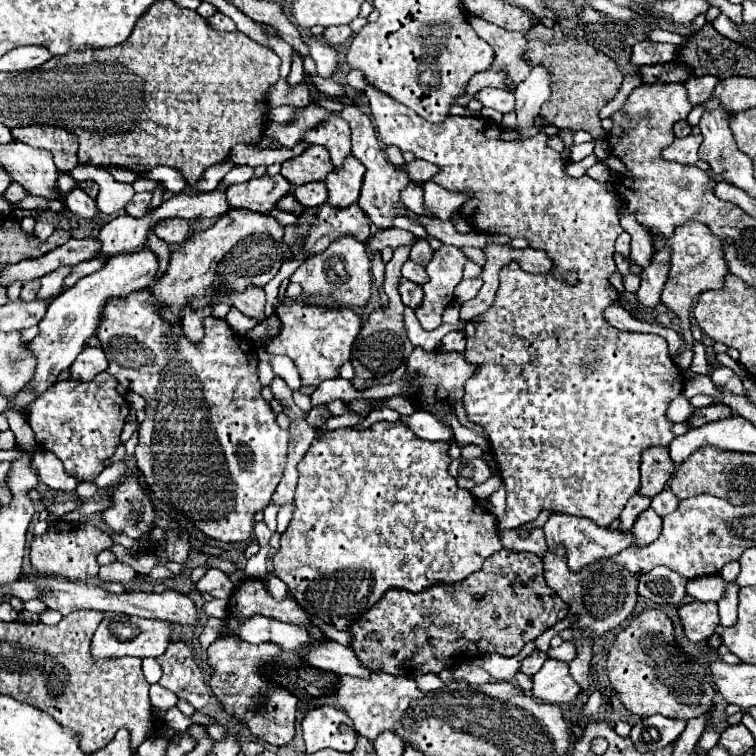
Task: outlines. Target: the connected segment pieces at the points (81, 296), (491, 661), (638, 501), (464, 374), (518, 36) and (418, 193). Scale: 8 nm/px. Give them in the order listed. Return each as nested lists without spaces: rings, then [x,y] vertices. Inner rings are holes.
[[[149,247],[135,253],[121,253],[107,259],[107,263],[99,271],[81,277],[71,289],[63,291],[59,297],[51,301],[39,325],[39,333],[29,345],[29,349],[37,355],[35,377],[29,383],[29,387],[35,389],[35,395],[47,391],[51,383],[57,379],[57,375],[65,371],[75,361],[75,357],[83,351],[87,339],[97,333],[103,307],[107,305],[107,301],[123,299],[129,293],[147,289],[149,283],[155,279],[157,269],[159,269],[157,255]]]
[[[530,641],[523,647],[523,653],[515,655],[515,657],[501,657],[501,655],[483,655],[477,663],[495,679],[495,681],[511,681],[519,669],[521,669],[521,663],[523,659],[533,653],[537,647],[534,641]]]
[[[641,495],[631,497],[631,499],[627,501],[627,505],[625,505],[625,509],[623,509],[621,515],[619,515],[619,531],[621,531],[621,533],[631,531],[635,519],[649,507],[649,503],[651,503],[649,497],[641,497]]]
[[[415,347],[413,353],[409,355],[409,363],[407,363],[407,373],[411,375],[411,379],[407,379],[409,385],[409,399],[415,405],[415,409],[423,409],[429,411],[437,417],[439,423],[449,425],[445,421],[445,417],[453,411],[453,407],[463,405],[463,393],[465,393],[465,383],[467,379],[473,375],[475,365],[471,365],[463,353],[443,353],[439,349],[433,351],[423,351],[421,347]]]
[[[469,15],[469,21],[475,33],[485,39],[495,51],[495,61],[491,63],[491,69],[505,73],[505,85],[509,89],[515,89],[521,81],[527,79],[527,73],[531,71],[531,61],[525,61],[525,35],[521,31],[499,29],[497,25],[491,25],[475,15]]]
[[[411,181],[411,183],[407,185],[407,189],[403,189],[401,201],[403,201],[403,205],[407,205],[407,209],[411,209],[413,213],[427,215],[425,209],[423,209],[423,191],[421,191],[421,187],[419,187],[415,181]]]

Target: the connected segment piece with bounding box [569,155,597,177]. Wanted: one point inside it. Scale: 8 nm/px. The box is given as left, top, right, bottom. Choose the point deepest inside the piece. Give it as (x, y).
(576, 169)

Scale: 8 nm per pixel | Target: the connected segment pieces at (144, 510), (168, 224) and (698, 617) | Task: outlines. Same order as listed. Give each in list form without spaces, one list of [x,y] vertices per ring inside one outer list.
[[[129,475],[113,489],[111,495],[115,507],[103,511],[103,521],[115,531],[139,539],[153,529],[155,507],[149,499],[147,485],[143,479]]]
[[[183,219],[159,221],[153,231],[155,231],[155,235],[157,235],[161,241],[165,241],[165,243],[169,243],[169,245],[183,243],[183,241],[187,241],[187,237],[189,237],[189,225],[187,225],[187,221],[183,221]]]
[[[691,601],[685,603],[677,609],[677,615],[683,625],[683,633],[689,641],[705,641],[707,637],[713,635],[715,627],[719,625],[719,615],[717,615],[717,603],[701,603],[701,601]]]

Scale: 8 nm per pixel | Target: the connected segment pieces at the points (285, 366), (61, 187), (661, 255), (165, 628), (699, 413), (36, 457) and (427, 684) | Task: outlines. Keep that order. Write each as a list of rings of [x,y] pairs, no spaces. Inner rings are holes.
[[[271,355],[271,367],[273,367],[275,375],[281,377],[281,379],[285,379],[287,385],[289,385],[293,391],[297,391],[297,389],[301,387],[299,371],[297,371],[295,363],[293,363],[289,357],[285,357],[285,355]]]
[[[59,173],[59,177],[57,177],[57,191],[59,191],[59,195],[61,195],[61,199],[65,199],[67,197],[67,193],[71,191],[71,189],[75,189],[79,183],[73,179],[73,177],[69,177],[69,173]]]
[[[669,249],[655,253],[651,265],[641,273],[641,287],[637,291],[637,299],[639,305],[645,309],[651,309],[661,303],[661,291],[669,273],[667,259],[669,259]]]
[[[107,615],[91,641],[91,657],[97,659],[119,659],[119,657],[159,657],[165,653],[171,641],[171,625],[159,619],[141,619],[129,615]]]
[[[709,405],[709,407],[703,407],[703,409],[695,409],[695,413],[689,417],[689,423],[691,423],[691,427],[701,427],[705,423],[727,419],[731,415],[733,413],[727,405]]]
[[[37,449],[37,451],[33,453],[33,467],[35,467],[39,479],[41,479],[47,487],[59,489],[59,491],[75,491],[77,481],[63,471],[63,465],[61,465],[61,461],[57,459],[55,453]]]
[[[433,673],[419,675],[419,677],[415,677],[415,681],[417,681],[417,687],[423,689],[423,691],[433,691],[433,689],[441,689],[443,687],[443,681]]]

